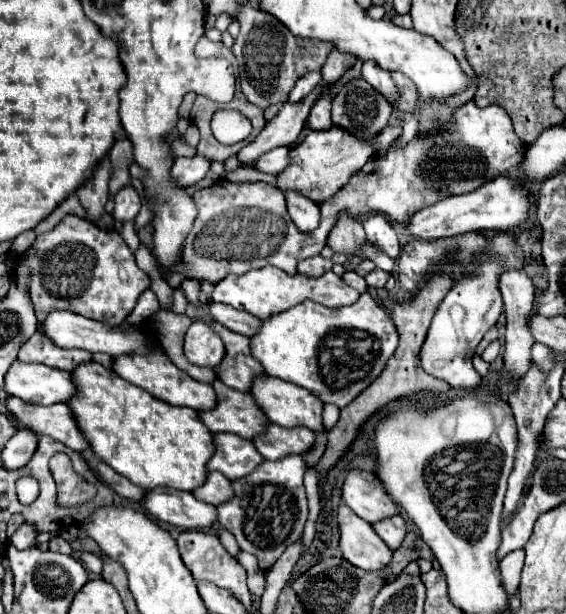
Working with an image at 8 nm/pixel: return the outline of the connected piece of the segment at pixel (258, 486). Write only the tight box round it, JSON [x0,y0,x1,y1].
[217,455,307,571]

